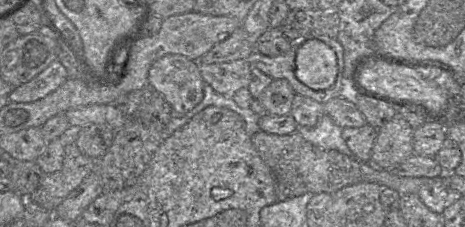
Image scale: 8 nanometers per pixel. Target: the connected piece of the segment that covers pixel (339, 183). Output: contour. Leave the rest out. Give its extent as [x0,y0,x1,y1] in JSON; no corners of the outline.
[251,131,433,202]

